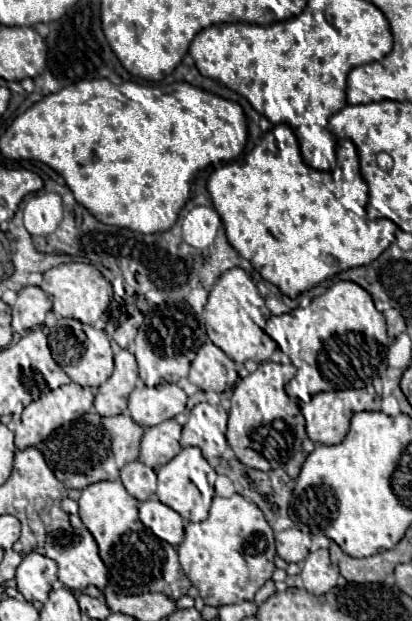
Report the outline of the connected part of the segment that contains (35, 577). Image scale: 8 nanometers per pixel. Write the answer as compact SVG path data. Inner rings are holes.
M27 553L17 567L17 589L27 601L45 601L51 583L57 579L57 565L41 553Z

